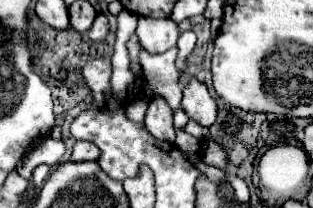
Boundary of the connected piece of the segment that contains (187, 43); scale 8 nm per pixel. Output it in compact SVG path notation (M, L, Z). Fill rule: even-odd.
M186 30L180 34L178 38L178 60L176 60L176 66L178 66L178 72L184 72L186 68L186 58L190 56L190 52L194 50L194 44L196 44L196 34L192 30Z

